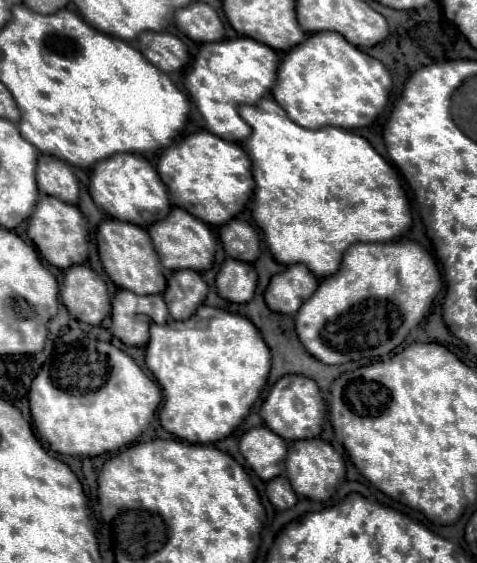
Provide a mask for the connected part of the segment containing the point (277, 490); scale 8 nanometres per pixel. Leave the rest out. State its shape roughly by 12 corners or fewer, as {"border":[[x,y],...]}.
{"border":[[286,476],[272,478],[266,494],[278,510],[294,508],[296,494]]}

